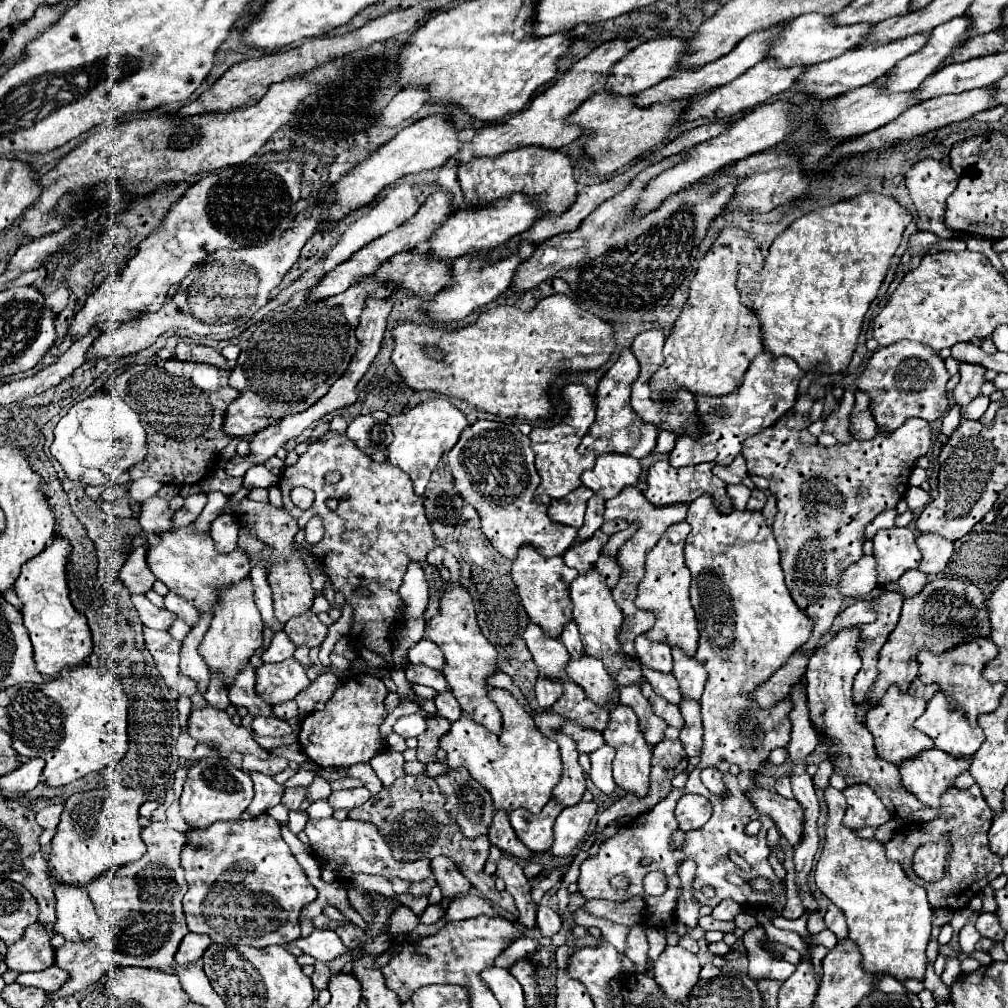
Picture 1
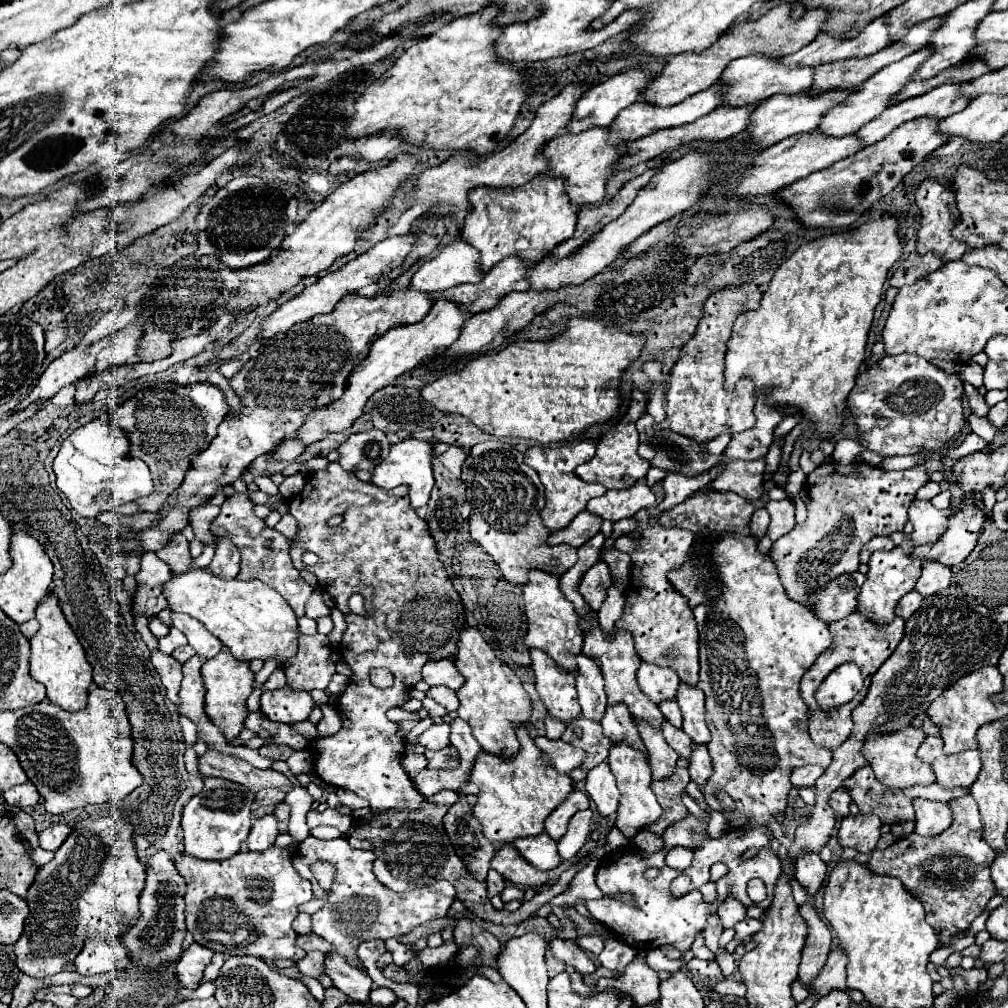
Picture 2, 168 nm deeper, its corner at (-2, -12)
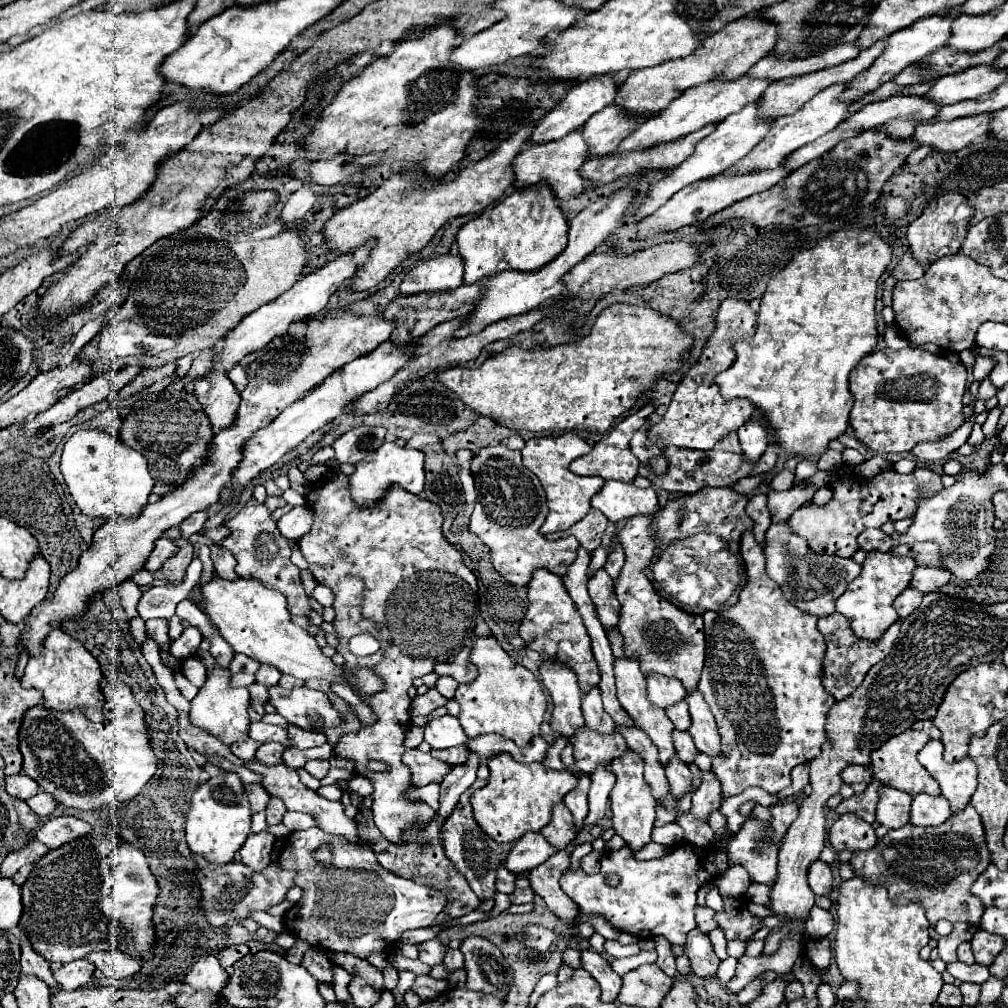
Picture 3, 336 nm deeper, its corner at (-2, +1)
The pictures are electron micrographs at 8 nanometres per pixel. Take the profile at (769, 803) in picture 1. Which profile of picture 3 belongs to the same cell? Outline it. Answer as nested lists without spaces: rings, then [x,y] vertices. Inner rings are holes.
[[[815,860],[811,866],[809,866],[809,870],[807,870],[807,882],[809,882],[809,886],[811,886],[811,890],[815,892],[815,894],[821,894],[821,896],[825,896],[829,890],[831,890],[831,868],[829,868],[829,864],[825,864],[825,862],[821,862],[821,860]]]

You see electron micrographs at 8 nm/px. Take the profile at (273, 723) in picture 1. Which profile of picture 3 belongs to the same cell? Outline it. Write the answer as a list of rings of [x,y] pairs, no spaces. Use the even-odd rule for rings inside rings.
[[[265,742],[259,746],[255,758],[263,764],[279,764],[279,762],[283,762],[283,758],[281,758],[283,750],[285,750],[285,746],[279,742]]]

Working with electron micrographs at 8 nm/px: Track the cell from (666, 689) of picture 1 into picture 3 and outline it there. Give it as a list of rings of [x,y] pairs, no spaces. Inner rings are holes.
[[[683,700],[681,702],[675,702],[675,706],[667,706],[665,712],[667,712],[667,716],[671,718],[671,722],[675,724],[677,730],[687,730],[691,726],[687,704]]]

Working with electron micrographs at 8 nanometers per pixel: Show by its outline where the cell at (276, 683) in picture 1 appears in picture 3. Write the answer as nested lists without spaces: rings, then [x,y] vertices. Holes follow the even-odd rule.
[[[281,686],[269,688],[269,702],[277,708],[277,714],[285,716],[289,724],[307,728],[307,730],[323,730],[339,724],[339,712],[331,710],[331,702],[321,690],[313,690],[307,686],[285,690]]]

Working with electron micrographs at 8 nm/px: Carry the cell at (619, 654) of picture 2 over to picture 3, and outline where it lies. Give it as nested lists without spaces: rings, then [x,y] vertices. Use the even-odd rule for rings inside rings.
[[[633,654],[633,656],[621,656],[615,660],[615,686],[617,686],[617,700],[621,702],[621,706],[627,710],[627,714],[633,718],[633,722],[637,726],[643,726],[643,732],[647,732],[647,736],[653,740],[653,744],[659,748],[659,760],[661,764],[665,764],[673,754],[675,754],[675,748],[673,748],[673,738],[671,738],[671,732],[673,732],[673,726],[671,726],[671,720],[667,718],[665,710],[659,710],[655,704],[651,704],[647,700],[647,692],[645,692],[645,676],[641,674],[639,670],[639,656]]]

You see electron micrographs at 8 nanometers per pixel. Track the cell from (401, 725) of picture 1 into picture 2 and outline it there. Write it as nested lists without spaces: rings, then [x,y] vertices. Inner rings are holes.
[[[441,723],[441,725],[431,725],[421,737],[419,737],[419,745],[423,745],[425,749],[431,749],[431,751],[439,751],[443,747],[449,747],[451,741],[449,741],[449,725],[447,723]]]

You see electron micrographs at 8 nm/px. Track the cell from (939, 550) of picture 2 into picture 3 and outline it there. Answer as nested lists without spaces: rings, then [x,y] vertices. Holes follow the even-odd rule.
[[[915,542],[913,546],[907,544],[897,544],[893,554],[899,556],[911,556],[915,558],[917,564],[931,564],[931,566],[941,566],[941,554],[939,554],[939,544],[937,542]]]

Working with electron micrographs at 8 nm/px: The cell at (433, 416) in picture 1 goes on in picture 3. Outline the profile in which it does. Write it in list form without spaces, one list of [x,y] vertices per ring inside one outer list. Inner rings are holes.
[[[385,442],[379,450],[375,450],[375,454],[369,454],[367,458],[363,458],[357,464],[357,470],[351,474],[349,484],[351,484],[353,500],[357,504],[373,506],[375,502],[379,502],[383,498],[385,490],[391,484],[399,484],[411,494],[421,494],[425,490],[425,468],[423,468],[423,462],[425,462],[425,454],[421,450],[407,448],[405,444],[397,444],[397,442]]]

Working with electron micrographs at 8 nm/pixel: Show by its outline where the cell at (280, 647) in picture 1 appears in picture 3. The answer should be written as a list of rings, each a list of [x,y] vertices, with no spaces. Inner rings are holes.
[[[261,664],[261,668],[259,668],[257,674],[255,674],[255,680],[257,680],[259,684],[267,686],[267,688],[273,686],[273,684],[277,684],[279,678],[281,678],[281,672],[279,672],[275,666],[269,666],[269,664]]]

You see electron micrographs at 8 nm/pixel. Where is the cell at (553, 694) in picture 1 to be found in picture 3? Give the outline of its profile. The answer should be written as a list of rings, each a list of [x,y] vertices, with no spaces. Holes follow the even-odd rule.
[[[559,742],[551,744],[551,748],[547,752],[547,758],[545,758],[545,764],[551,766],[551,768],[555,768],[555,770],[563,770],[565,766],[561,762],[561,750],[563,750],[563,744],[559,744]]]

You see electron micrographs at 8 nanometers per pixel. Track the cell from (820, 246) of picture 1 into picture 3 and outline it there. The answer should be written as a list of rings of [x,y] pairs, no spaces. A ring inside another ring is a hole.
[[[859,226],[831,232],[831,236],[821,238],[813,248],[797,252],[791,262],[769,280],[761,298],[755,334],[733,344],[737,354],[735,362],[715,378],[723,398],[749,398],[765,412],[777,442],[787,454],[819,458],[827,450],[829,440],[845,432],[853,406],[849,372],[877,344],[875,294],[877,282],[891,262],[891,252],[893,248],[879,234]]]

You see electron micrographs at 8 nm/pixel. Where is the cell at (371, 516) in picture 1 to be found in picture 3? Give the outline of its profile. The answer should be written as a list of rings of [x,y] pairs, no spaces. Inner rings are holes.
[[[335,470],[331,472],[327,482],[311,484],[309,492],[305,494],[307,504],[313,510],[313,526],[307,536],[299,540],[299,550],[309,562],[309,570],[319,584],[325,584],[335,594],[335,632],[339,638],[337,652],[345,658],[345,678],[351,680],[355,668],[371,668],[385,684],[381,692],[375,694],[357,694],[365,704],[371,706],[377,720],[371,726],[361,726],[357,732],[343,734],[333,748],[333,754],[355,764],[355,772],[365,776],[373,784],[373,820],[381,834],[391,842],[401,842],[401,830],[413,824],[427,824],[435,816],[435,810],[425,802],[409,800],[405,796],[407,790],[417,786],[411,784],[411,770],[401,762],[401,754],[405,750],[403,740],[411,726],[409,718],[409,704],[411,698],[407,690],[413,684],[413,678],[425,676],[433,672],[435,660],[447,660],[451,654],[457,654],[471,638],[475,628],[477,610],[477,578],[475,574],[463,564],[461,554],[449,544],[441,532],[443,516],[437,504],[407,494],[401,486],[391,486],[385,496],[375,506],[357,506],[349,494],[349,476]],[[357,634],[371,634],[379,640],[381,650],[373,656],[359,658],[349,652],[347,642]],[[369,762],[381,762],[387,766],[383,772],[369,770]]]

